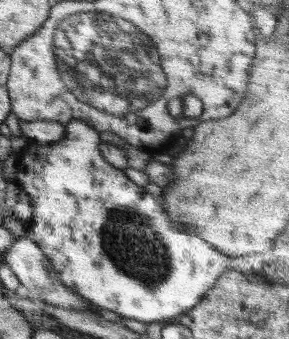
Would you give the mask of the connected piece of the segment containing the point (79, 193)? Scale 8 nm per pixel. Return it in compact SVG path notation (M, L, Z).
M72 119L66 123L65 127L66 132L64 132L62 140L45 145L36 145L34 143L31 152L27 153L19 162L16 170L16 183L20 189L24 189L28 194L33 210L28 229L29 237L42 249L44 255L50 259L52 267L58 271L58 276L66 287L82 295L89 302L112 310L112 312L118 312L118 314L122 314L126 318L144 320L144 322L146 320L148 322L156 322L156 320L165 321L194 308L204 298L204 294L212 288L212 284L216 282L216 279L227 270L238 270L246 273L260 272L262 266L268 264L268 258L264 258L264 253L256 253L252 256L244 256L244 258L230 258L230 256L224 256L222 252L216 252L216 248L212 248L212 244L204 242L196 234L192 234L192 232L188 232L184 228L172 228L172 222L168 220L168 214L162 210L162 206L152 197L152 194L148 194L145 188L130 181L122 169L116 168L108 164L107 160L104 160L104 156L100 152L100 133L92 125L82 120Z

